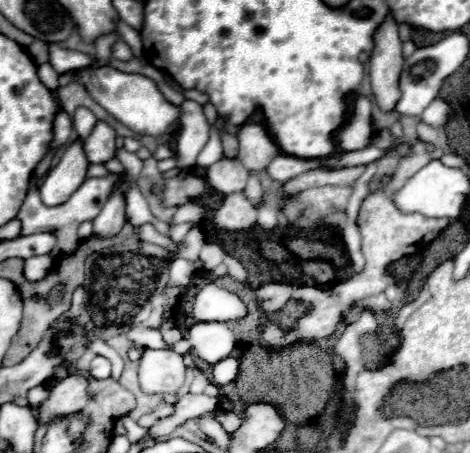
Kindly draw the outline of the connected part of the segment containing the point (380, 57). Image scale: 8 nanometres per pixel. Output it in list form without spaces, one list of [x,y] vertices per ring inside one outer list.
[[[386,19],[376,35],[376,47],[370,57],[370,83],[376,105],[392,113],[400,99],[400,71],[402,71],[402,43],[398,39],[398,27],[392,19]]]

